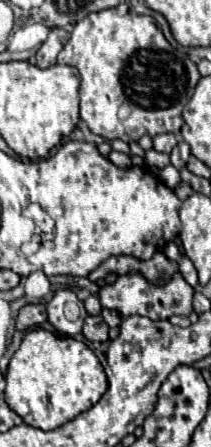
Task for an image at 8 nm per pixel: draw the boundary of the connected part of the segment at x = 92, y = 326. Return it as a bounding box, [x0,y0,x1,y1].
[83,316,109,342]

